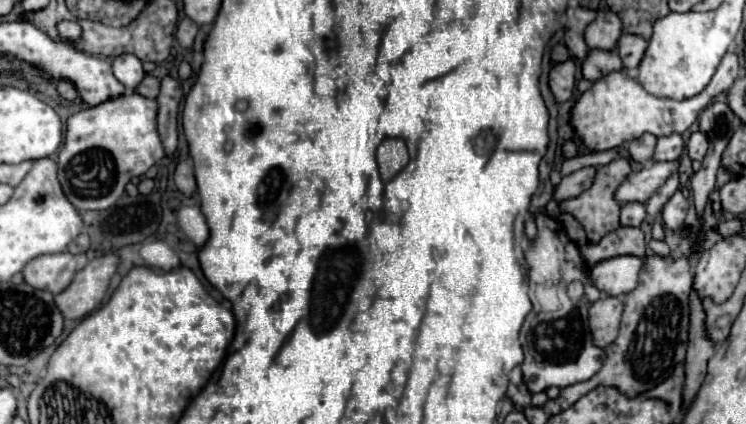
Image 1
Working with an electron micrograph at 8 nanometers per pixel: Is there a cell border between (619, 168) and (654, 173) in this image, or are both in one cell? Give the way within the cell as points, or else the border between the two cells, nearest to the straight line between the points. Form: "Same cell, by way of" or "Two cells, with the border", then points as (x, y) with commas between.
Two cells, with the border (621, 205), (615, 200), (615, 190), (634, 169)

